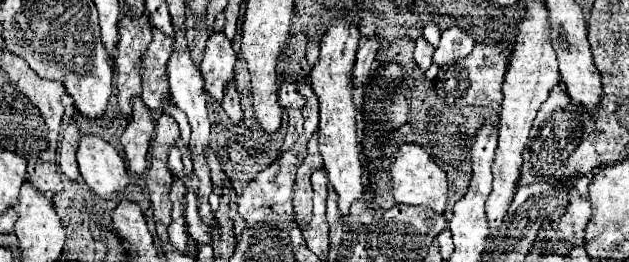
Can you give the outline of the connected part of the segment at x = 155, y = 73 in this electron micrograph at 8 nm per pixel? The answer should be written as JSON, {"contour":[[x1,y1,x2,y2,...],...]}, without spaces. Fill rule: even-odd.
{"contour":[[152,27,152,41,144,51,140,61,142,75,142,101,150,109,162,111,162,99,168,99,168,79,166,79,166,61,172,53,174,39,158,33]]}

